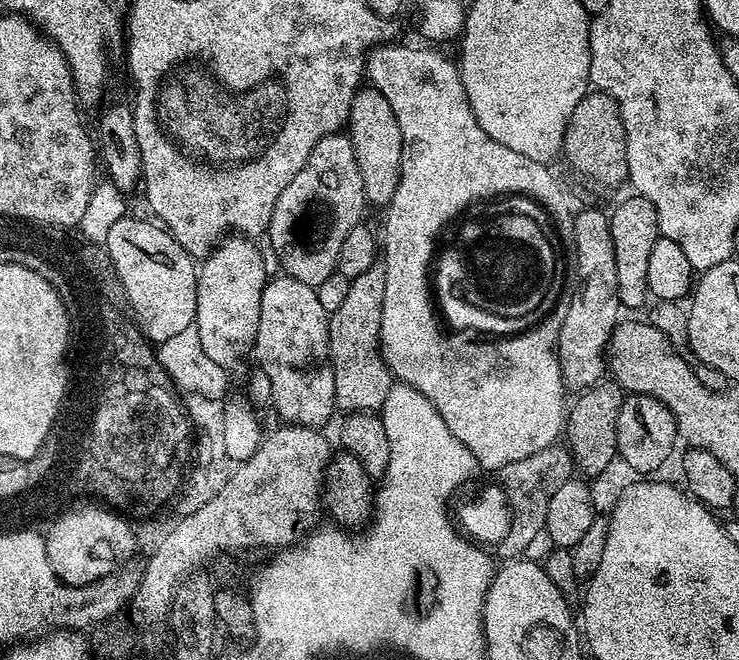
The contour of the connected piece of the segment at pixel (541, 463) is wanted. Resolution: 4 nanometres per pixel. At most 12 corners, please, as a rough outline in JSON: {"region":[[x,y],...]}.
{"region":[[555,443],[503,469],[512,521],[501,561],[523,557],[545,531],[572,453]]}

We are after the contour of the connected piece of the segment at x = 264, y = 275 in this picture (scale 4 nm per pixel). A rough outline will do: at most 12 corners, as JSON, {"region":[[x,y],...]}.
{"region":[[255,239],[221,240],[196,277],[196,333],[249,371],[270,279]]}

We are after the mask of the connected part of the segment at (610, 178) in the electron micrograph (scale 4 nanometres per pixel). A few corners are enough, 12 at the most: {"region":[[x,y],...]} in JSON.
{"region":[[589,91],[574,106],[563,155],[596,184],[628,180],[616,99]]}

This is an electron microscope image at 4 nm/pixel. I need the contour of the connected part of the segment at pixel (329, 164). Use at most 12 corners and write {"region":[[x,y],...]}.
{"region":[[347,134],[322,138],[282,190],[266,240],[316,289],[364,219]]}

